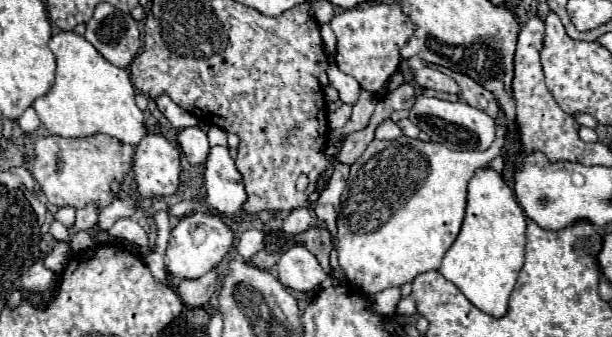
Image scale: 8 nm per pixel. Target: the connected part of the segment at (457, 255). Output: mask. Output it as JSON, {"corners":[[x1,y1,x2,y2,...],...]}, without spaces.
{"corners":[[493,168,477,170,469,180,467,210,461,232,447,250,441,274,453,282,467,300,491,316,503,316,525,262,525,212,515,200,513,188]]}

